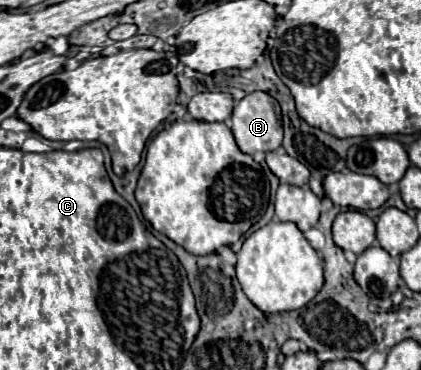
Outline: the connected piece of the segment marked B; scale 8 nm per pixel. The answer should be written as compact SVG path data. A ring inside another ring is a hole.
M267 92L247 94L231 116L231 132L241 152L273 152L283 142L283 126L279 120L279 104Z

